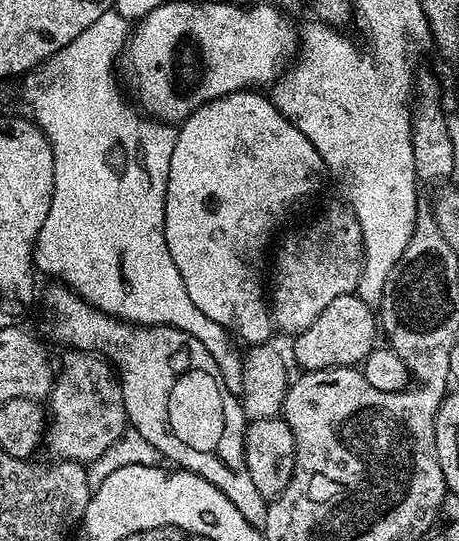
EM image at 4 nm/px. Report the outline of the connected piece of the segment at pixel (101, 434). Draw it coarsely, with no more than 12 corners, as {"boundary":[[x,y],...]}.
{"boundary":[[65,352],[46,398],[46,449],[98,459],[129,428],[120,378]]}

